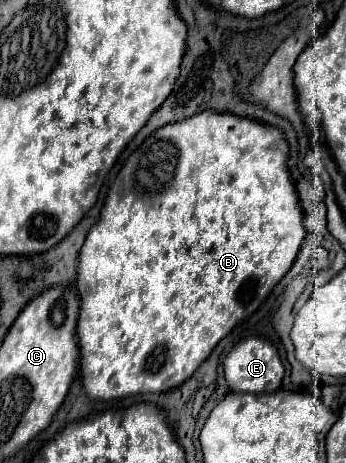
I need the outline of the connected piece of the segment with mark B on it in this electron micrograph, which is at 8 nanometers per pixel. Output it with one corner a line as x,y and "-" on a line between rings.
204,111
184,121
160,127
128,157
126,165
120,169
114,185
110,187
108,199
100,213
100,221
88,231
78,257
76,283
80,293
80,315
76,335
80,345
82,385
90,399
110,401
138,393
164,393
174,387
180,387
194,375
200,363
208,359
218,341
264,303
274,285
290,271
306,237
298,193
290,181
286,159
288,149
280,131
246,117
216,111

